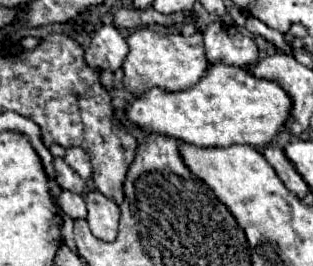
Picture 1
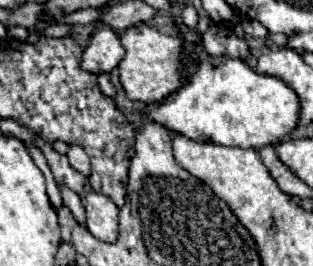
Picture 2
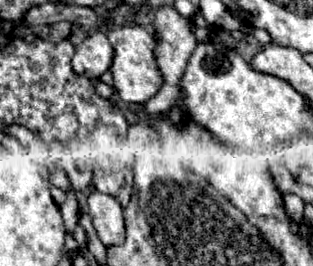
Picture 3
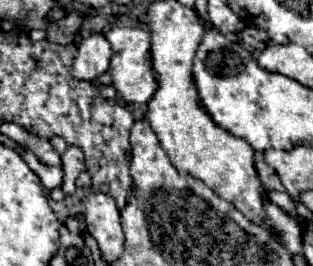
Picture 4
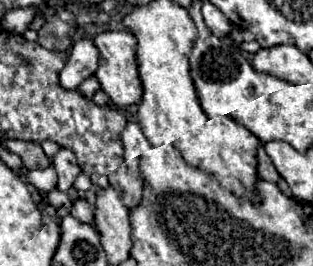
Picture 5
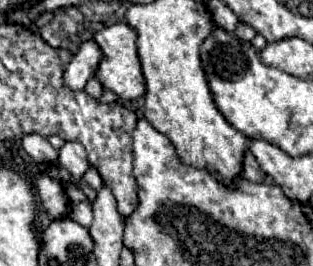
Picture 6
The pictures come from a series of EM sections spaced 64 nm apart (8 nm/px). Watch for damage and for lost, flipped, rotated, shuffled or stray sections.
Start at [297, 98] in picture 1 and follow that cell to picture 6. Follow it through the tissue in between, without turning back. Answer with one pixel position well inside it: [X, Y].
[295, 56]

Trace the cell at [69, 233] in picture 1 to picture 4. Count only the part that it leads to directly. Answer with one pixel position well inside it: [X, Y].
[74, 162]

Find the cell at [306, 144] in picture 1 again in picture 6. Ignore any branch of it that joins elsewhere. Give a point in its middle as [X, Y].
[299, 178]

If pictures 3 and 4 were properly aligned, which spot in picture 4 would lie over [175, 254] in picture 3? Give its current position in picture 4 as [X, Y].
[170, 254]

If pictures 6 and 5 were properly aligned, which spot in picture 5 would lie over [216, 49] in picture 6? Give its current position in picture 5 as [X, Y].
[208, 53]

